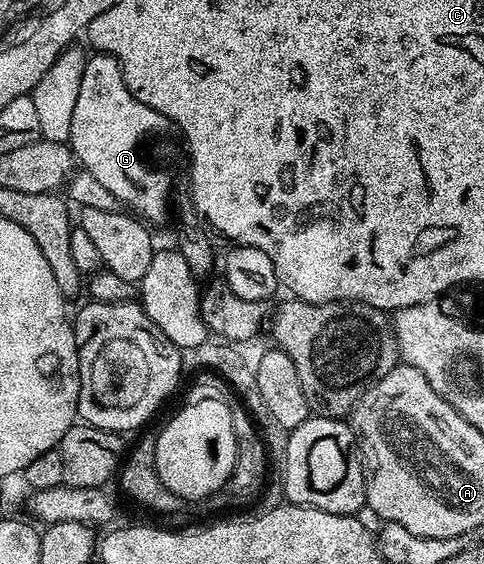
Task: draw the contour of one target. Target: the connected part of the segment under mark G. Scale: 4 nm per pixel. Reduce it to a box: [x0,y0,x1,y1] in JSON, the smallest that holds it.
[67,52,173,224]

